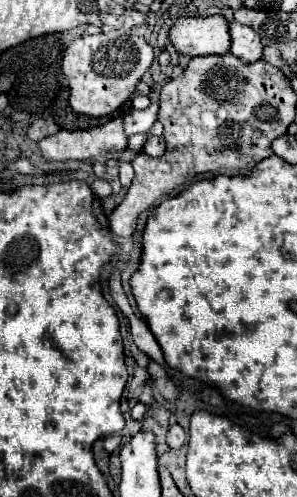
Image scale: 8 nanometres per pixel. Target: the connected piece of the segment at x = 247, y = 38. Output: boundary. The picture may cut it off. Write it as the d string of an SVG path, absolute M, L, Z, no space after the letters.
M230 24L230 34L232 34L232 48L230 52L244 62L254 62L262 58L262 40L260 36L244 24Z

